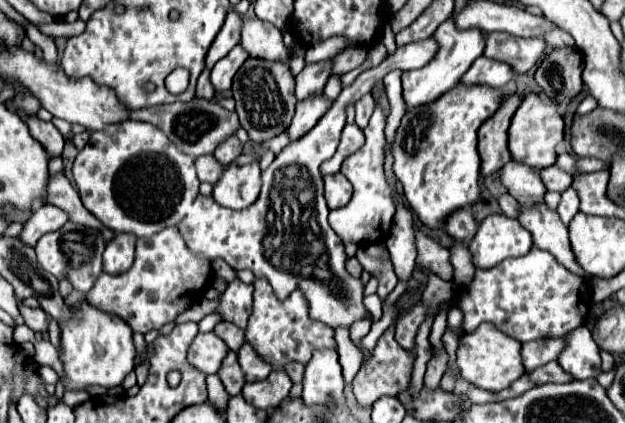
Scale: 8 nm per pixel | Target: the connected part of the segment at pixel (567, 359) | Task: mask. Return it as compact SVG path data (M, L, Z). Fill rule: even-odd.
M587 326L567 334L567 348L559 354L559 366L575 380L595 378L601 372L599 348Z

